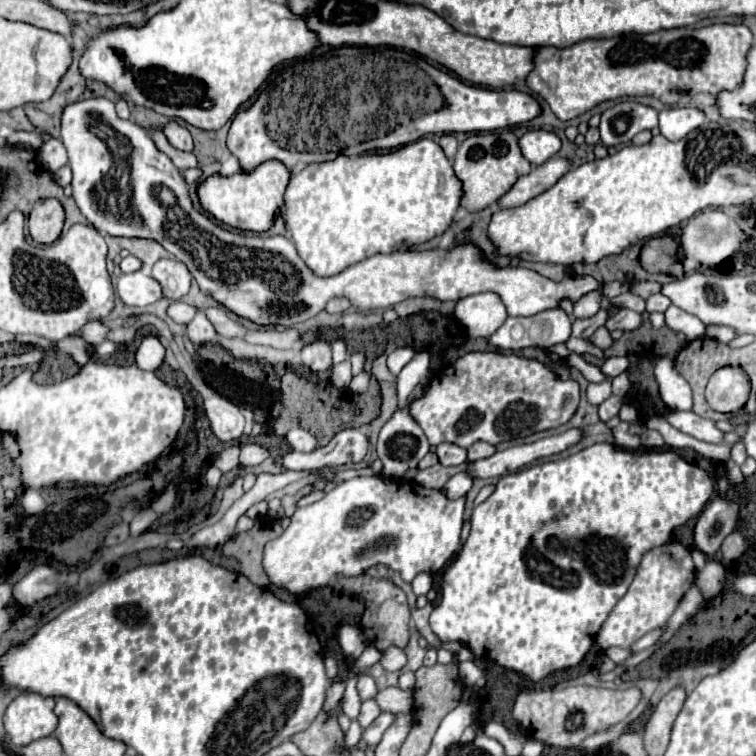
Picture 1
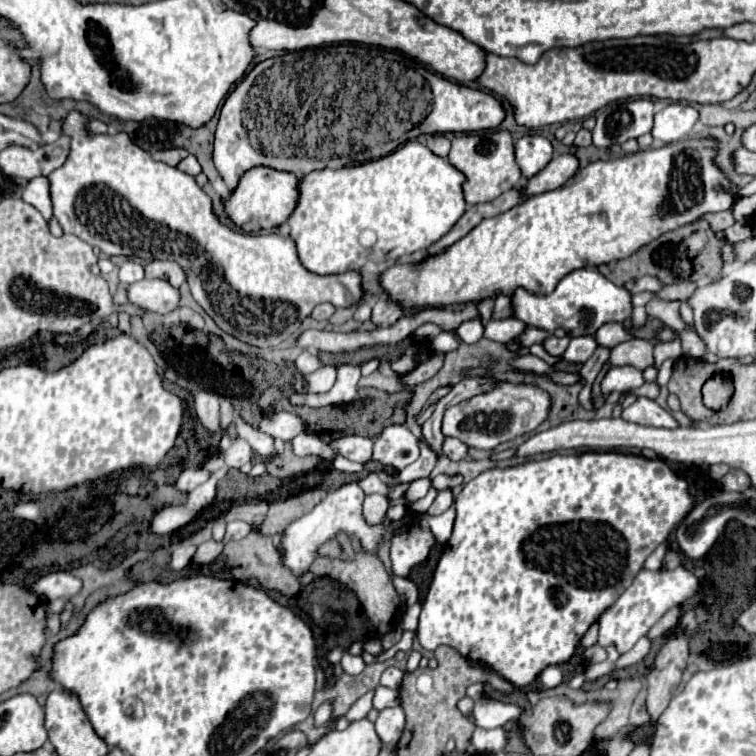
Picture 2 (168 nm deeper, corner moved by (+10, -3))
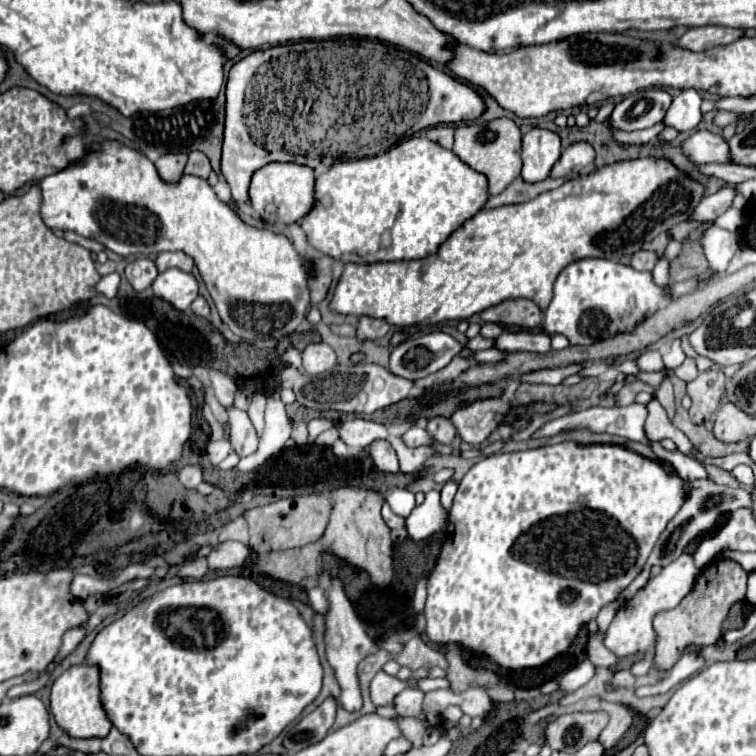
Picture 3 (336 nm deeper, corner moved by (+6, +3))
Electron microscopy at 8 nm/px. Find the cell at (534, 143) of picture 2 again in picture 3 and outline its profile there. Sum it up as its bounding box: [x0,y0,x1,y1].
[521,129,561,183]

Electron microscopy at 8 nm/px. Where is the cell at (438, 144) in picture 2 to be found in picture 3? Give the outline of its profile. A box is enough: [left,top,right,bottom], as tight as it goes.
[425,125,453,149]

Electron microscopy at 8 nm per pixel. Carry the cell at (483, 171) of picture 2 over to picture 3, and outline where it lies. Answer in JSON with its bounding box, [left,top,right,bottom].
[453,117,521,195]

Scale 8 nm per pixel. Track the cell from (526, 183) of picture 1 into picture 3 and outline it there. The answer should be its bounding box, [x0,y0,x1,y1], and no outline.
[551,141,595,177]

